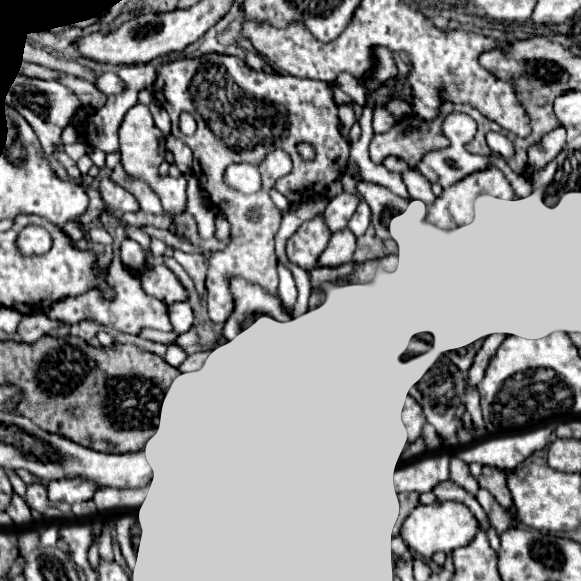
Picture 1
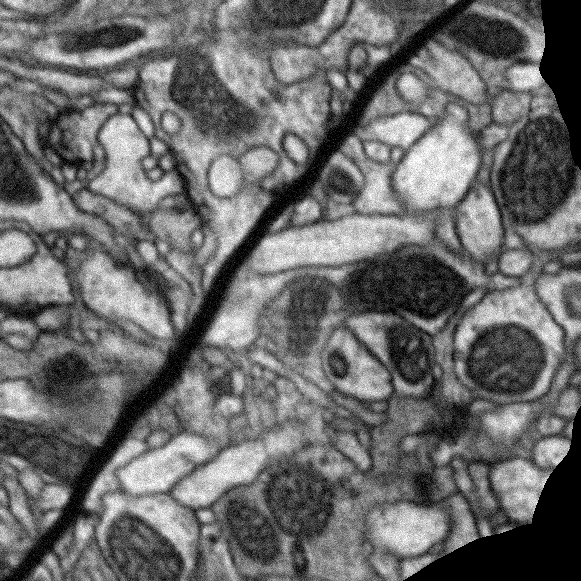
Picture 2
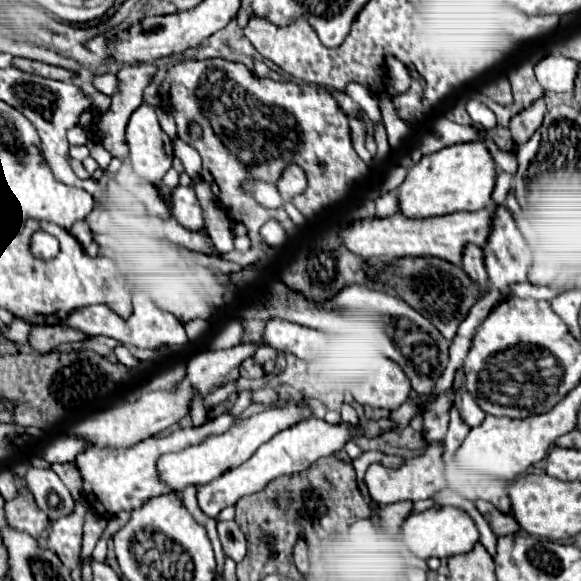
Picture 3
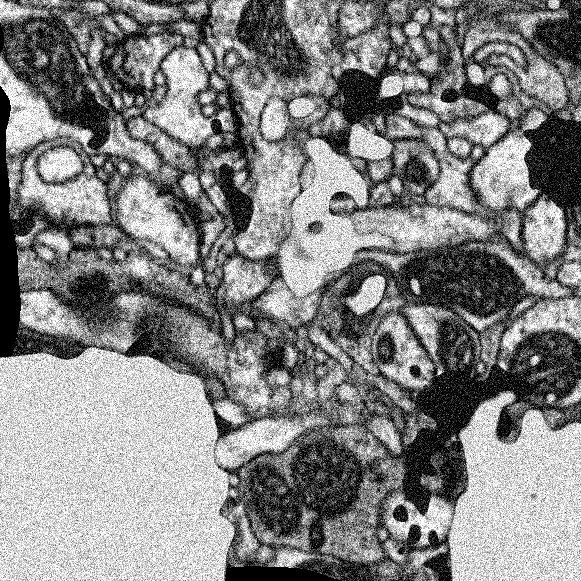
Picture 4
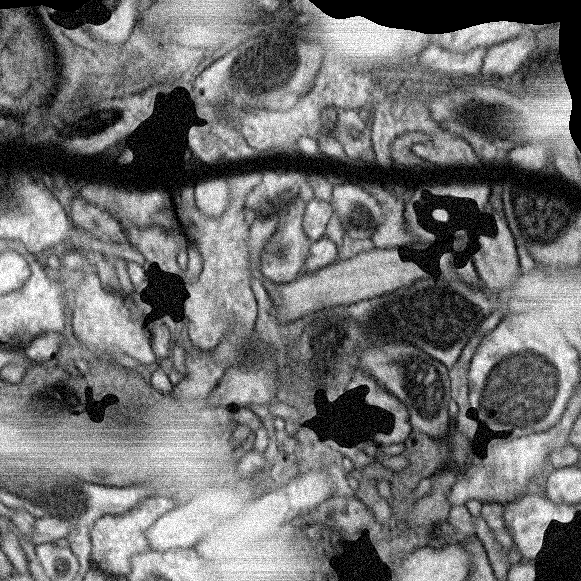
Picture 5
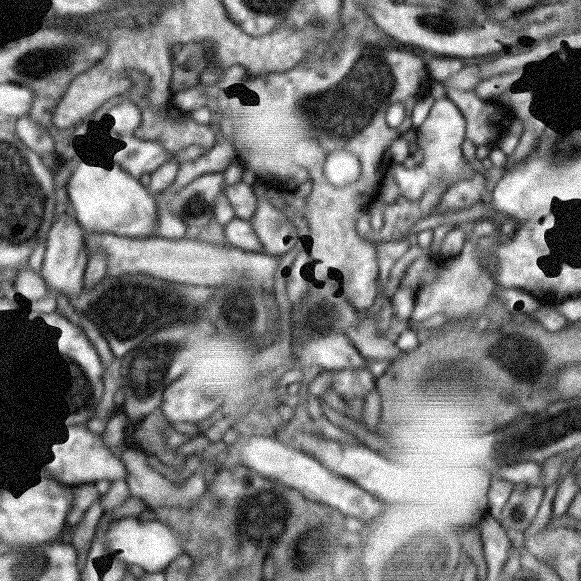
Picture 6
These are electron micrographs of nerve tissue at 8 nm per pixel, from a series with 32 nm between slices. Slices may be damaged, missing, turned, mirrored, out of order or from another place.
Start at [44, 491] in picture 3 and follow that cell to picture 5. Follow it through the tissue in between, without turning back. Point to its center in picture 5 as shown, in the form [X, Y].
[58, 564]

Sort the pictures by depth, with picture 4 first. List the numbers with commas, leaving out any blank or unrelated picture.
4, 2, 5, 6, 1, 3

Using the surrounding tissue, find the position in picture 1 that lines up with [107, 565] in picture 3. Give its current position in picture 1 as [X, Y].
[111, 557]

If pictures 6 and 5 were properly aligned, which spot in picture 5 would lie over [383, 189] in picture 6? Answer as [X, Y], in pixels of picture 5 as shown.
[174, 217]

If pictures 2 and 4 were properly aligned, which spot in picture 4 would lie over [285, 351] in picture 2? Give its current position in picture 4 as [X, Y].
[338, 332]

